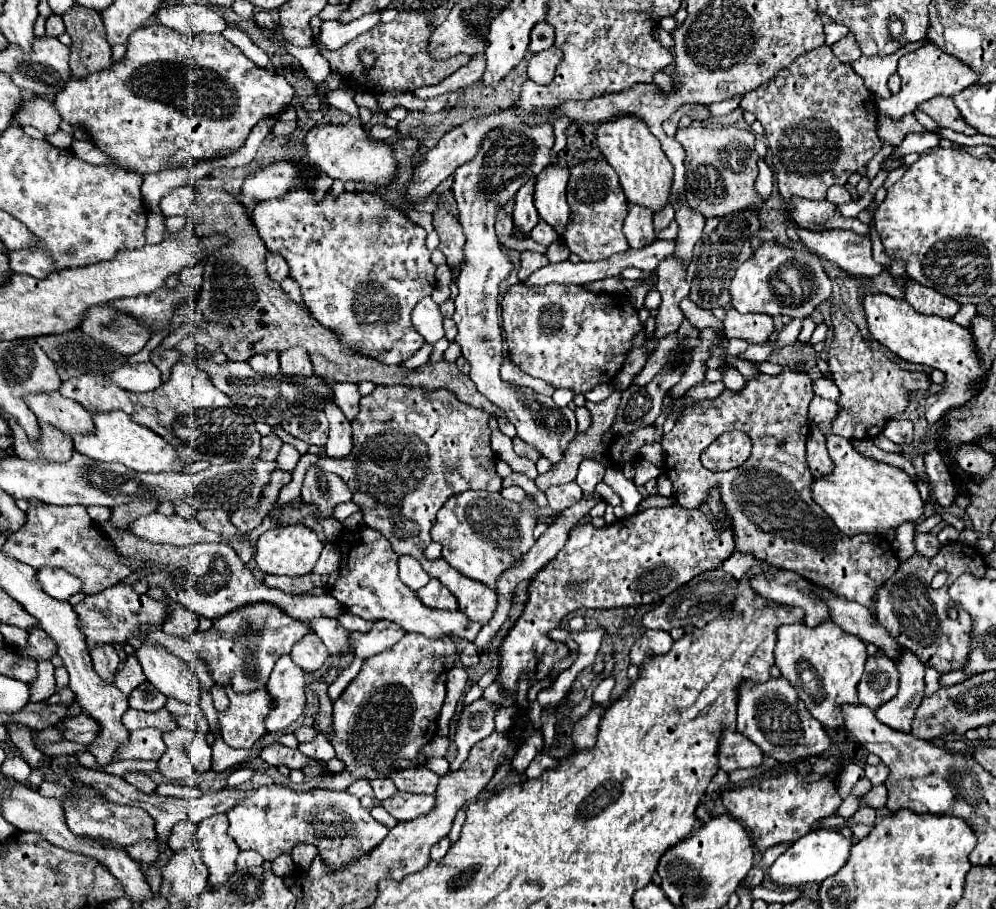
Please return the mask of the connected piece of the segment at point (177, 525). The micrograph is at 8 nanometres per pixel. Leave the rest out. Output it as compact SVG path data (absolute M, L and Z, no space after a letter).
M158 512L140 516L132 522L130 532L152 544L170 544L170 546L194 546L200 542L222 542L220 534L206 530L198 518L184 520L176 514L162 516Z

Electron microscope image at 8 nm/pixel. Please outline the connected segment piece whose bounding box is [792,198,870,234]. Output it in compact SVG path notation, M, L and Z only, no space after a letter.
M796 198L796 208L792 208L792 218L796 218L796 224L806 230L852 230L858 234L868 234L868 226L862 224L858 218L844 218L838 208L824 200L824 202L800 202Z

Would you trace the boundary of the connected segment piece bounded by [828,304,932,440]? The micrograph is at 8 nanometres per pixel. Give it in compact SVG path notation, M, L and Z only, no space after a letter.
M830 306L830 312L832 312L832 328L834 328L834 338L832 338L832 346L828 350L828 372L832 376L832 380L836 382L836 386L840 388L840 400L838 400L838 414L836 418L832 420L832 432L836 436L842 436L842 438L848 438L848 440L864 440L864 438L874 438L876 434L880 434L884 430L884 426L888 424L890 418L894 418L896 414L902 414L906 410L906 404L898 404L894 398L896 398L896 392L898 392L898 398L902 402L908 400L908 394L914 392L914 390L928 390L930 388L930 378L926 374L920 374L920 372L908 372L908 370L902 370L898 368L892 360L888 360L880 350L872 350L870 346L866 346L860 330L856 328L854 322L850 322L844 312L838 308L838 306Z

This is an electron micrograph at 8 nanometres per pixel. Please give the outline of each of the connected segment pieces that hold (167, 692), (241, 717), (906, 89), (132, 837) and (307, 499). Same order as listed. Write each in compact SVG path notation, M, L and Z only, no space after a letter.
M144 644L136 652L146 680L152 682L164 696L176 698L186 704L200 702L200 682L194 668L166 652L162 646Z
M226 688L226 694L230 708L218 716L224 742L232 748L252 748L252 744L266 734L264 720L270 712L272 698L266 688L244 696Z
M928 42L926 46L922 46L910 54L904 54L898 62L898 74L902 78L902 90L894 98L879 98L875 101L878 112L880 110L882 114L890 116L892 120L898 120L908 112L914 112L916 106L924 100L930 100L938 94L954 96L954 94L962 92L964 88L978 82L978 76L970 66L966 66L962 60L942 52L938 46L932 46L932 42Z
M74 796L64 800L64 812L66 812L66 824L76 836L90 836L98 840L106 840L108 844L116 846L128 846L136 844L140 840L152 840L156 838L154 822L150 814L144 814L144 810L134 806L120 806L112 802L104 802L100 796Z
M312 464L304 478L302 500L304 504L316 506L318 518L332 518L332 512L340 502L352 500L352 492L340 476Z

